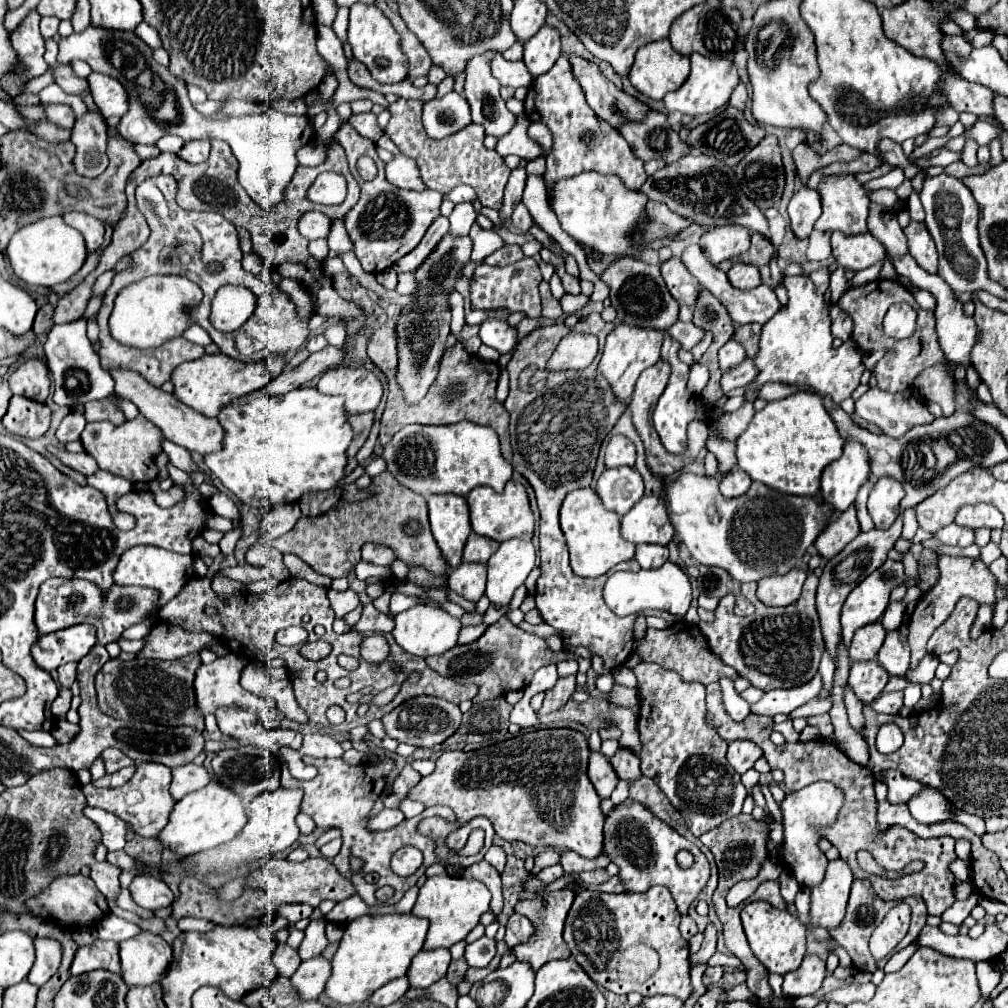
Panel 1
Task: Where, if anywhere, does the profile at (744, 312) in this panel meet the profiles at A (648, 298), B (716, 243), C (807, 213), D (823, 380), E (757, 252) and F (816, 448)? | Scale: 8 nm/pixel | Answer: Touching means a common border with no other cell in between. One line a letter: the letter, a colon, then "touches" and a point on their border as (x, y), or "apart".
A: apart
B: touches (705, 255)
C: apart
D: touches (772, 316)
E: touches (720, 269)
F: apart

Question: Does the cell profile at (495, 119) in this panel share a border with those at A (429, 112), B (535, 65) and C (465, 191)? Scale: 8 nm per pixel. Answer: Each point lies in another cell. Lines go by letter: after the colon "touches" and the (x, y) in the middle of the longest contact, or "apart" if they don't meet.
A: touches (469, 107)
B: apart
C: apart

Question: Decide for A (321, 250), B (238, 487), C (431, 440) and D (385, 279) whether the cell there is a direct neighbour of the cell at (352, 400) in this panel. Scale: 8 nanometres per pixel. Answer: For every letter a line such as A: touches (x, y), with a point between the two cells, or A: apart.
A: apart
B: touches (334, 394)
C: apart
D: apart

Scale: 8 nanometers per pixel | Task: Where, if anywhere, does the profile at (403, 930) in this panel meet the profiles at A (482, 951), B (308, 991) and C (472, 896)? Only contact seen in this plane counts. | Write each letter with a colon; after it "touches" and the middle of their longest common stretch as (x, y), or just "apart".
A: apart
B: touches (329, 976)
C: touches (428, 925)

